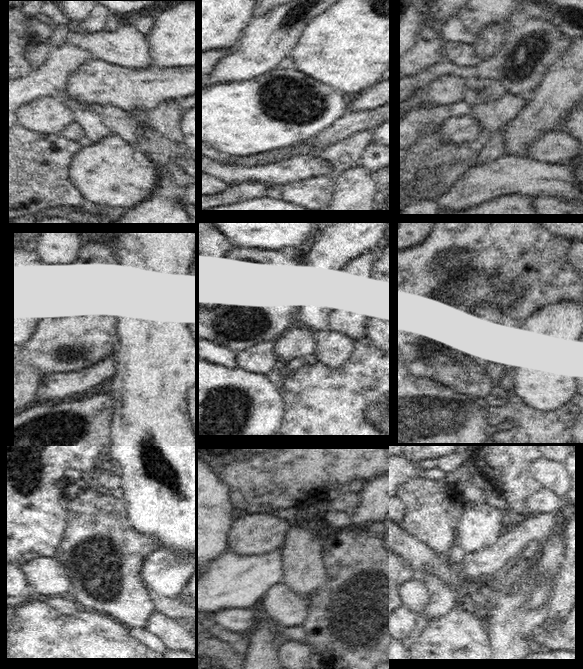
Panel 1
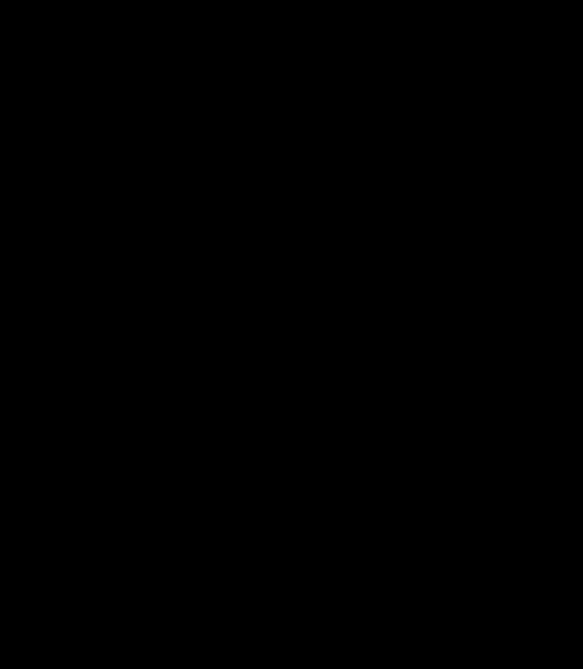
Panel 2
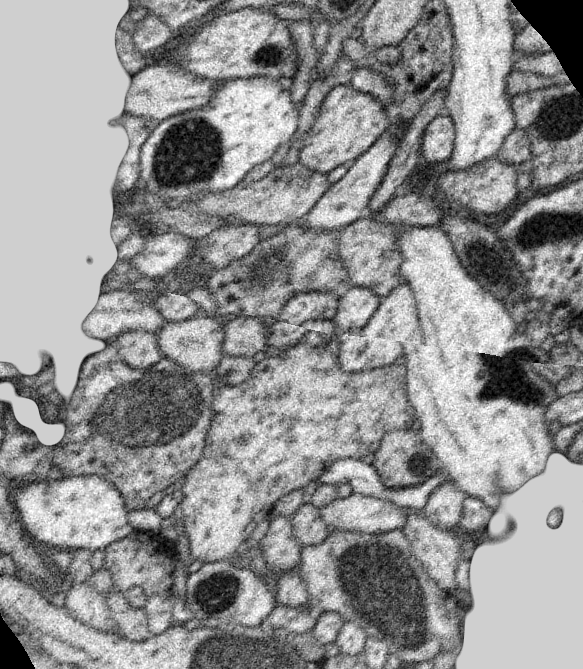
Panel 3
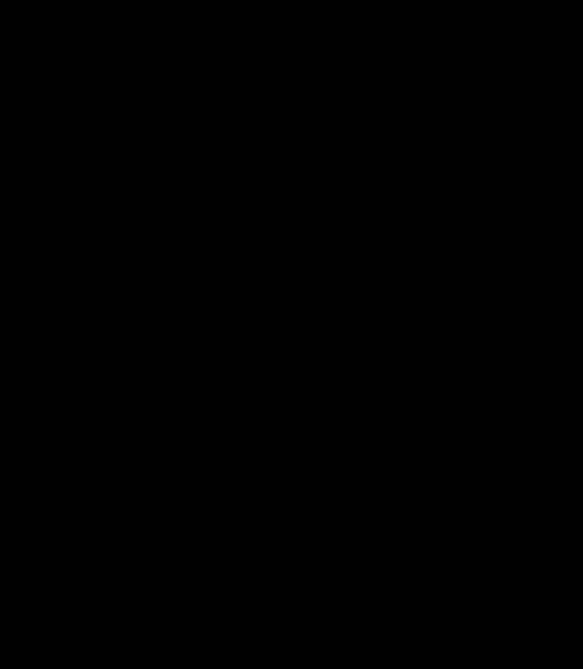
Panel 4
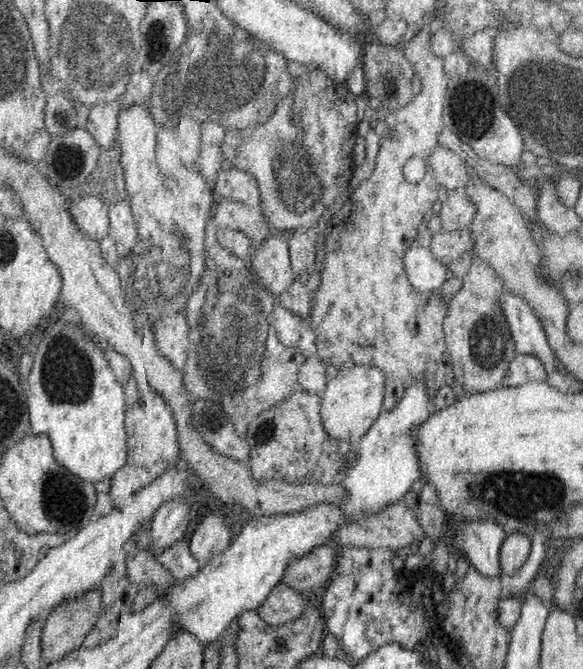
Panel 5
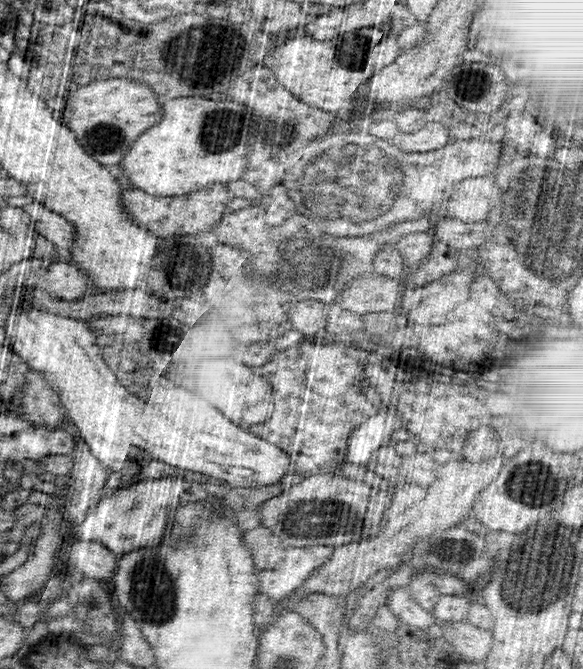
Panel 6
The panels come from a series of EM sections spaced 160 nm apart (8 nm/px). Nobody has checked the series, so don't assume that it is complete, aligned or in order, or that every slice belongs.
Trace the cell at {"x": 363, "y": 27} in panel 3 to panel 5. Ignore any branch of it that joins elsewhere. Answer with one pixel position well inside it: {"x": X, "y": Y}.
{"x": 64, "y": 631}

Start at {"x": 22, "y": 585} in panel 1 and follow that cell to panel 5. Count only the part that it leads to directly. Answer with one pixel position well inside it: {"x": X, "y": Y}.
{"x": 480, "y": 541}

